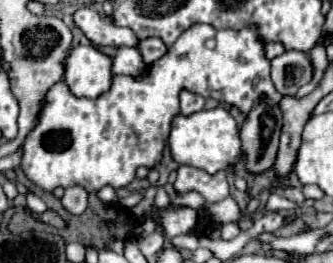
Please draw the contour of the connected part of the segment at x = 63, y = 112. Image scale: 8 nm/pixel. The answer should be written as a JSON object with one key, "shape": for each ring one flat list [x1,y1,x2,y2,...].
{"shape":[[193,25,187,29,169,49,167,57,155,61,147,75,141,81,133,77,115,75,113,85,107,93,97,99,75,97,69,93,63,81,51,87,47,93,47,105,39,117,39,125,27,135,23,143,23,159,21,171,29,181,39,185,43,191,53,191,55,187,71,187,83,185,87,191,97,191,105,185,113,189,121,189,135,179,137,167,155,167,161,159,167,133,171,129,171,117,179,113,179,89,191,89,203,97,213,97,219,103,237,107,241,113,249,113,261,99,267,99,269,105,277,105,281,101,281,93,275,89,269,75,269,59,263,51,265,43,255,37,255,29,215,29,211,25]]}

